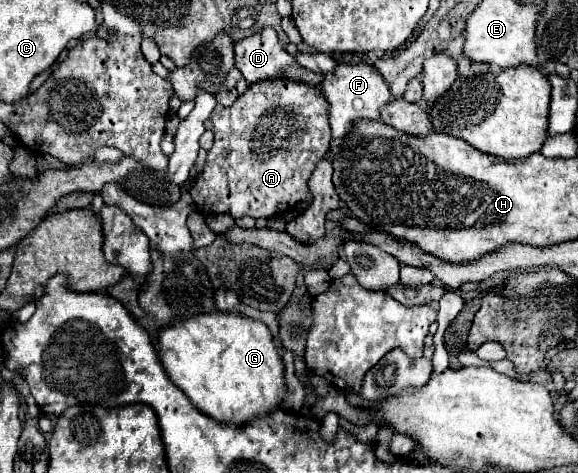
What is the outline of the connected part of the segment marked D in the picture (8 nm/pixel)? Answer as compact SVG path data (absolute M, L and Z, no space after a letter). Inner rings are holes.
M271 26L235 42L235 68L245 76L247 84L275 80L275 74L289 64L299 66L279 44Z

